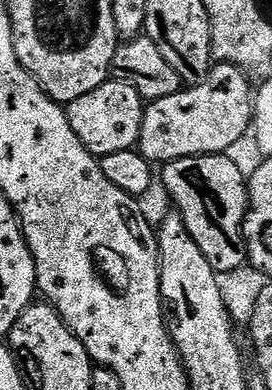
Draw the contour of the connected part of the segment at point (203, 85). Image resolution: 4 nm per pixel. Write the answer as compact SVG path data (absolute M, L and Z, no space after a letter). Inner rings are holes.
M215 64L198 84L146 105L136 148L152 163L203 157L209 153L225 154L245 133L247 136L251 132L254 94L252 82L240 70Z

